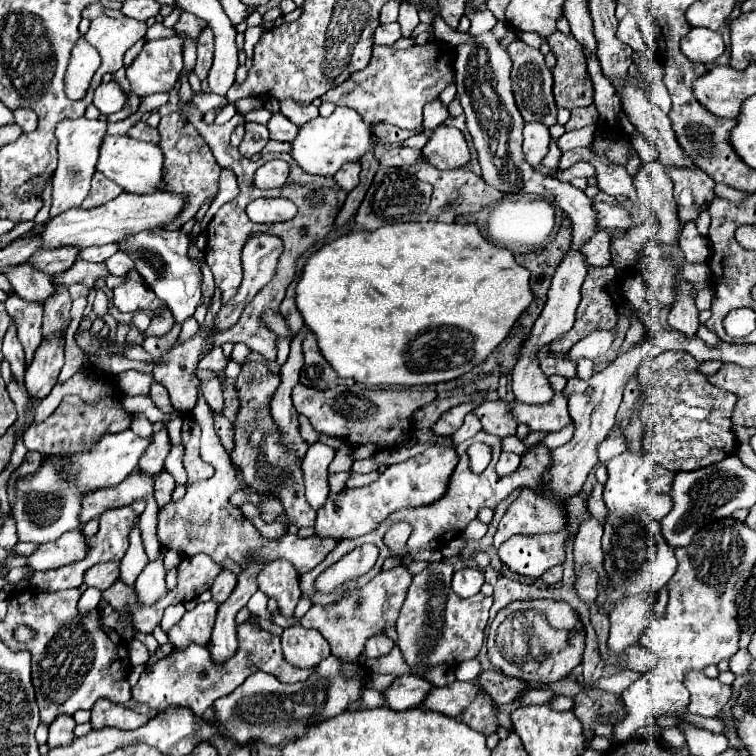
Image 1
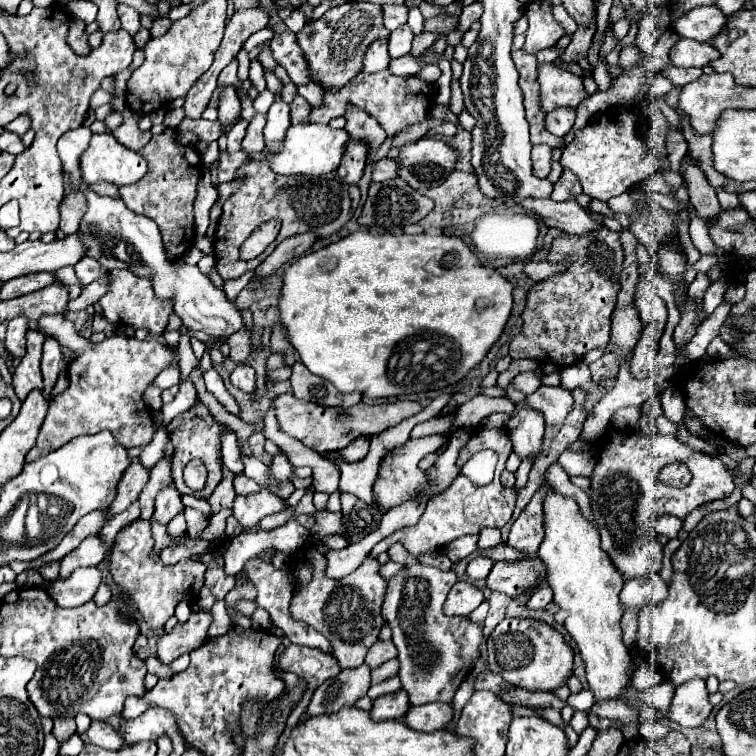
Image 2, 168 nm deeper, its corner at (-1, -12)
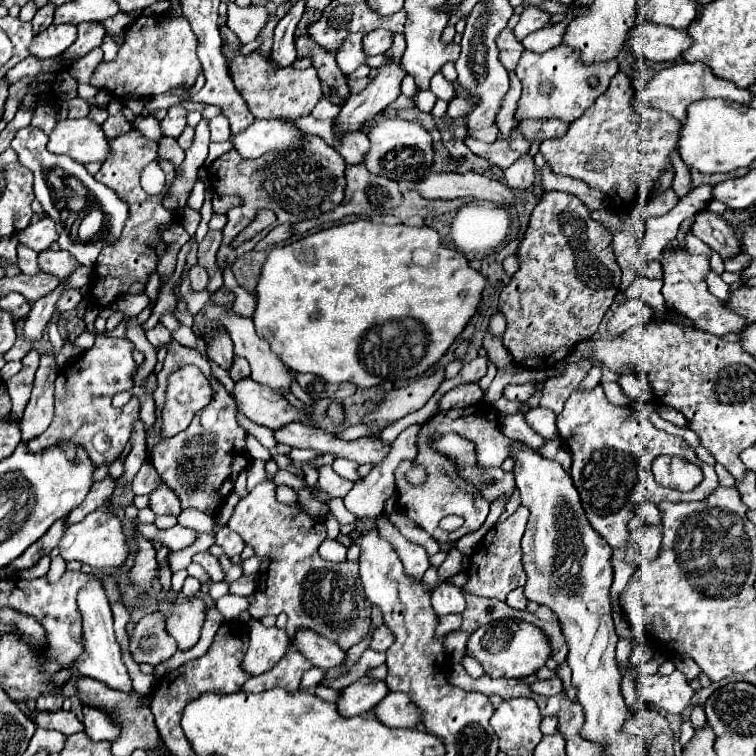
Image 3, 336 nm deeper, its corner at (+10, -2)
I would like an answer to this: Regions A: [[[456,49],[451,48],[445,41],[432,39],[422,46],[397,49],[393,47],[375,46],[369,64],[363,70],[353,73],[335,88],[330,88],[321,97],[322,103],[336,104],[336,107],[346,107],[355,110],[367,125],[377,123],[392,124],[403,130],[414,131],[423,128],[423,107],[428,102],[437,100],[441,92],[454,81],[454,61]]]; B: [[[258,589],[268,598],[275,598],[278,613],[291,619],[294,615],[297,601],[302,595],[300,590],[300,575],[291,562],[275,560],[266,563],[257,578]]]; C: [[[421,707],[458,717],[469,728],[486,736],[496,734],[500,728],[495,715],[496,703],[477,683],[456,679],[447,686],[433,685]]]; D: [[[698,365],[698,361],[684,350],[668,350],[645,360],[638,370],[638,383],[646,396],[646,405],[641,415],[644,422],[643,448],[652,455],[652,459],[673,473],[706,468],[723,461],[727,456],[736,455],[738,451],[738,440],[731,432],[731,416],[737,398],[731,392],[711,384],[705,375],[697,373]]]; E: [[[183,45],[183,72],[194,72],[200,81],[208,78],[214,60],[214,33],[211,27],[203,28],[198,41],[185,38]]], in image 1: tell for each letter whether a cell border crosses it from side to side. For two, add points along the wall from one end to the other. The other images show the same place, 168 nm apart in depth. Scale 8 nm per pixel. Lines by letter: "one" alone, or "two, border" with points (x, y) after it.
A: one
B: one
C: two, border (479, 688), (472, 700), (460, 712), (459, 717)
D: one
E: two, border (196, 41), (196, 64), (192, 71)

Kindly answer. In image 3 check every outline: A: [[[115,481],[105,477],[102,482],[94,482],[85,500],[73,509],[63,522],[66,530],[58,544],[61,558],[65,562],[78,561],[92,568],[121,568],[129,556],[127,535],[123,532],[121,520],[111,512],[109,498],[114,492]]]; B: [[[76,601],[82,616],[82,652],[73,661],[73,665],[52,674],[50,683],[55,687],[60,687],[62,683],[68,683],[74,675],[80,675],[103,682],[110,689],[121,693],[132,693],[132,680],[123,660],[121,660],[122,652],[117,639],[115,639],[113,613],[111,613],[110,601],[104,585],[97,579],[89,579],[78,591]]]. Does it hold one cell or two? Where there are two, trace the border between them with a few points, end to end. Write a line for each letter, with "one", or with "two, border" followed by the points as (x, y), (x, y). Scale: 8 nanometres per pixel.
A: two, border (108, 502), (104, 502), (79, 521), (66, 527)
B: one

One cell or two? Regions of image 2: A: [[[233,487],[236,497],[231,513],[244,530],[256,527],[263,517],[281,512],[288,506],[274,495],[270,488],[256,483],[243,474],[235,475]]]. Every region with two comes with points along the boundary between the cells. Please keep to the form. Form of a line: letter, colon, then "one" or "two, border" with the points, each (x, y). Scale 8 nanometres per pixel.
A: two, border (271, 493), (267, 489), (261, 489), (255, 493), (236, 495)

